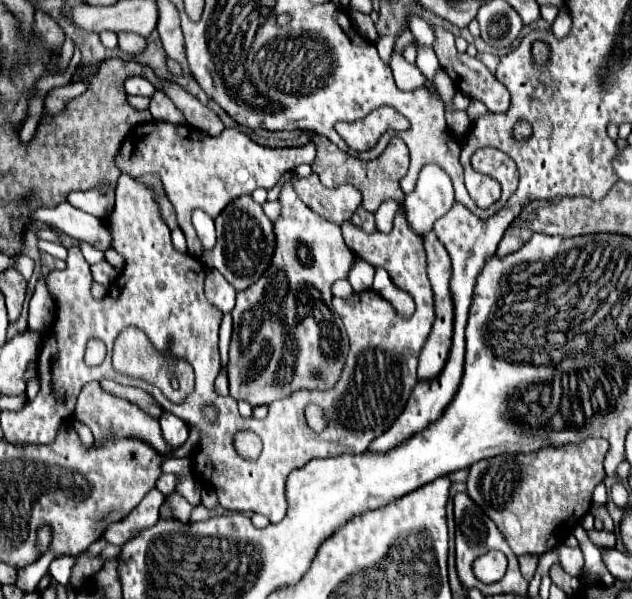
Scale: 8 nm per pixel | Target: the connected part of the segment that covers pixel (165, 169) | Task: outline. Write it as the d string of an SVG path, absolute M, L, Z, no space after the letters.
M144 122L136 126L122 142L114 162L120 172L140 178L144 174L158 174L164 190L176 208L178 224L183 231L188 254L200 256L202 245L190 224L190 212L204 208L216 218L232 200L244 194L252 194L256 188L270 190L284 172L298 168L300 164L312 164L316 156L314 142L296 148L268 148L256 144L240 128L226 128L220 136L208 136L198 128L170 122Z

